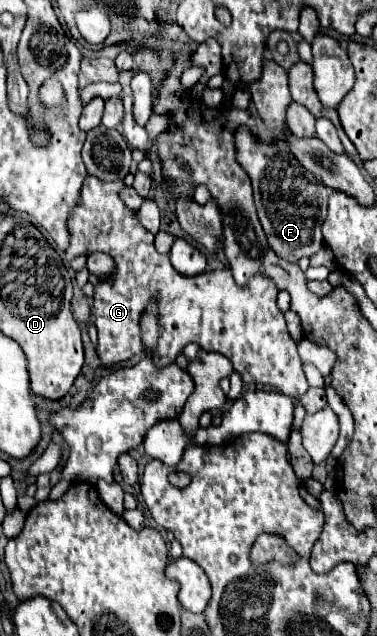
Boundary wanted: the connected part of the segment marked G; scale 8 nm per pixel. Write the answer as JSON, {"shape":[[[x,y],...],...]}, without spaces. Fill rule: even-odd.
{"shape":[[[86,176],[84,186],[80,188],[80,204],[76,204],[76,212],[68,218],[68,232],[70,232],[70,244],[66,248],[66,258],[72,260],[78,254],[92,254],[92,252],[106,252],[114,258],[114,272],[104,278],[96,286],[96,296],[92,302],[92,314],[88,320],[88,334],[90,340],[98,352],[102,366],[112,366],[118,362],[124,362],[138,352],[144,352],[144,342],[140,334],[140,316],[144,314],[148,302],[156,298],[158,302],[158,318],[160,318],[160,352],[164,350],[164,364],[174,364],[178,352],[188,344],[194,342],[206,352],[220,352],[232,362],[234,372],[240,374],[244,384],[260,382],[270,384],[278,388],[282,394],[288,394],[292,398],[300,398],[308,390],[308,382],[302,370],[300,356],[296,352],[296,344],[290,338],[286,330],[284,312],[276,306],[276,294],[278,288],[274,280],[254,276],[248,280],[246,288],[240,288],[232,272],[228,268],[222,270],[206,270],[202,272],[202,278],[190,278],[178,274],[168,256],[162,256],[154,248],[154,234],[150,234],[134,216],[134,210],[124,206],[120,200],[120,190],[124,188],[122,180],[116,182],[102,182],[96,176]]]}

